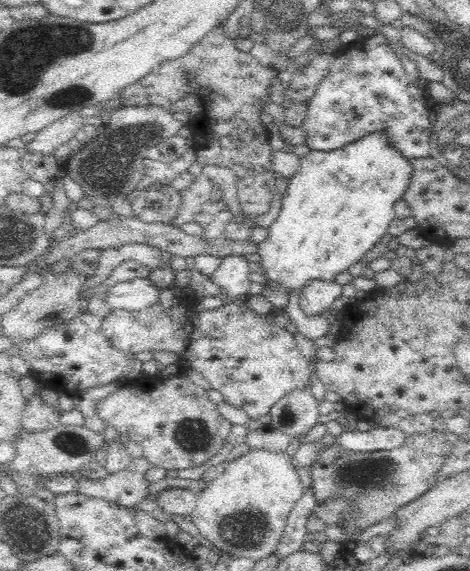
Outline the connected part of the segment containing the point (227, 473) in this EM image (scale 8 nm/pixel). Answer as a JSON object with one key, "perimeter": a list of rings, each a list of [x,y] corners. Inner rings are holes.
{"perimeter":[[[250,449],[244,455],[226,464],[224,472],[211,480],[203,491],[197,492],[197,506],[191,513],[192,523],[202,534],[204,543],[225,552],[234,552],[230,546],[220,546],[220,524],[236,514],[262,516],[270,530],[278,536],[287,525],[289,513],[304,495],[300,475],[296,472],[297,461],[285,452],[268,452]]]}

